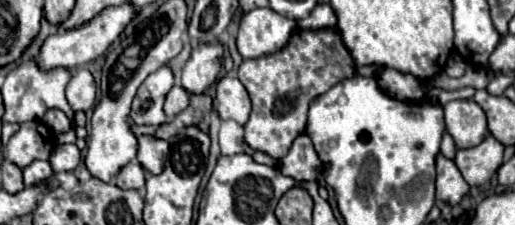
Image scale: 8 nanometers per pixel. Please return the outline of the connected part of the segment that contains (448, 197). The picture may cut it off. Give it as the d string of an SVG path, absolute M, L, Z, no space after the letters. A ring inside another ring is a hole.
M438 154L436 156L436 170L438 170L438 178L436 178L436 198L442 200L442 202L458 204L462 200L462 196L468 192L468 184L462 178L460 170L444 154Z

